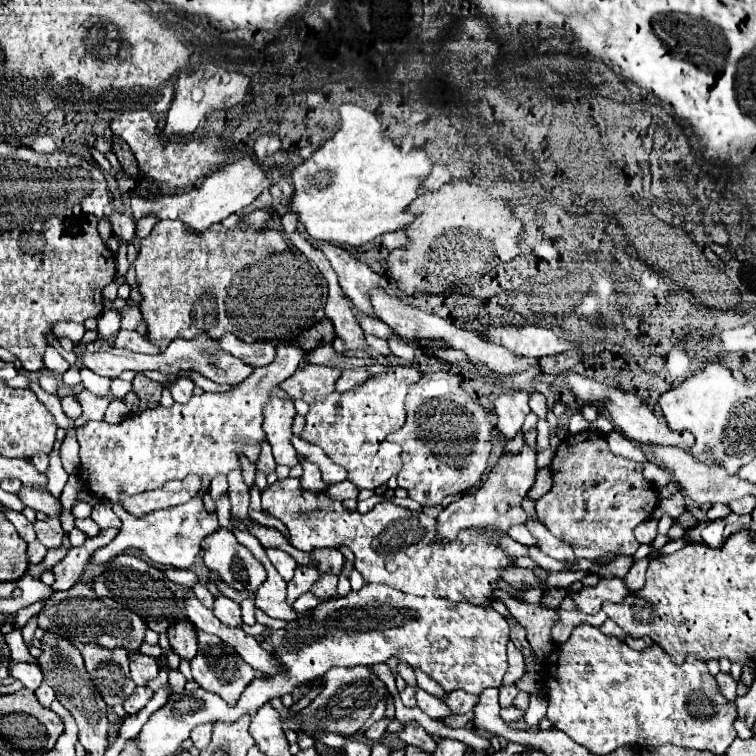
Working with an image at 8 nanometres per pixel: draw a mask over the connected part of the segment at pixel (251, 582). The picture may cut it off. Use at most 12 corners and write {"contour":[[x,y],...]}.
{"contour":[[232,531],[202,543],[204,563],[238,591],[256,591],[266,571]]}

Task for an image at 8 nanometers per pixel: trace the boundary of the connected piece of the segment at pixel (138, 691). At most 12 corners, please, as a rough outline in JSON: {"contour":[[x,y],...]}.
{"contour":[[136,687],[124,701],[126,713],[140,711],[150,699],[150,687]]}

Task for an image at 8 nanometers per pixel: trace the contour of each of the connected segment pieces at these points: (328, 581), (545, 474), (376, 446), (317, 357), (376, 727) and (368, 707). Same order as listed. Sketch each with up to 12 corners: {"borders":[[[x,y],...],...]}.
{"borders":[[[322,575],[310,589],[326,601],[336,593],[336,575]],[[548,467],[538,473],[532,499],[540,499],[552,487],[552,473]],[[388,365],[310,405],[302,439],[358,489],[402,469],[386,441],[422,373]],[[330,345],[312,349],[304,355],[304,361],[316,365],[334,367],[336,359]],[[388,717],[366,731],[366,737],[378,741],[390,723]],[[362,665],[330,669],[324,691],[280,719],[292,729],[354,735],[386,697]]]}

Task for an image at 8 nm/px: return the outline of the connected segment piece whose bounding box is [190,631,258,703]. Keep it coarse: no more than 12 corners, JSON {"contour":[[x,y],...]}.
{"contour":[[198,635],[194,681],[232,703],[258,675],[220,637]]}

